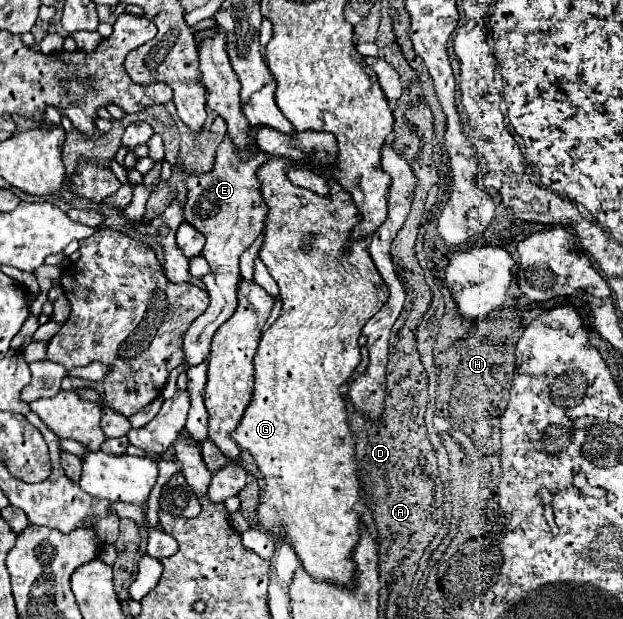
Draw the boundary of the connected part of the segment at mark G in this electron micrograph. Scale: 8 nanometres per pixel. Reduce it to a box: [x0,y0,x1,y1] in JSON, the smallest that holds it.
[230,157,390,585]

